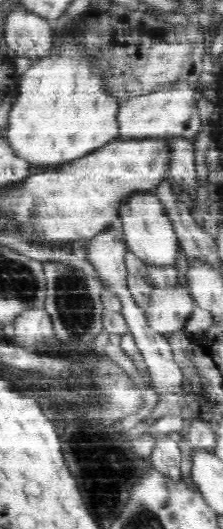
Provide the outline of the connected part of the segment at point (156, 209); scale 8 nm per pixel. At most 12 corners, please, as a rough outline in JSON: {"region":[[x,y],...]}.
{"region":[[136,195],[121,227],[146,267],[176,267],[179,239],[159,197]]}

